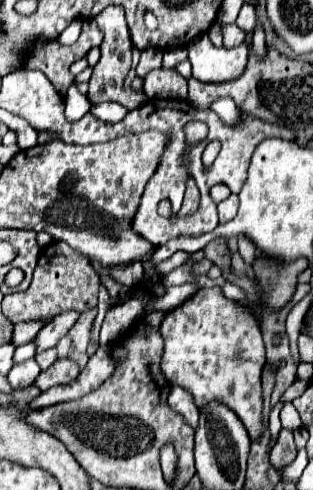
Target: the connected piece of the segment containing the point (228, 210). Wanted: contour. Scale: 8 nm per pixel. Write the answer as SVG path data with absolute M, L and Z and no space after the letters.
M231 194L227 199L217 204L219 224L224 224L232 220L238 211L239 199L238 195Z

